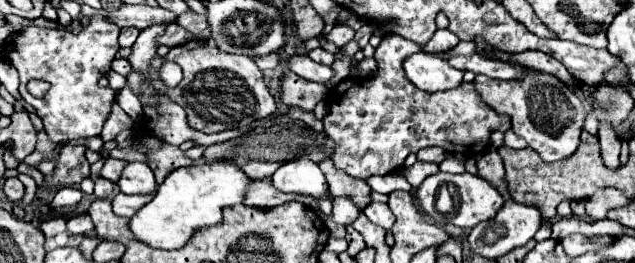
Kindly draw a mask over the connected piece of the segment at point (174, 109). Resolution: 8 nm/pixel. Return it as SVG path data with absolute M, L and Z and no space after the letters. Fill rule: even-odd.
M160 97L158 111L146 109L144 117L148 119L152 133L162 137L170 145L182 145L184 141L192 139L192 141L208 147L212 143L222 143L222 141L228 141L228 139L234 139L234 137L240 135L238 129L222 131L222 133L216 133L216 135L204 135L200 131L194 131L192 127L188 127L184 109L176 103L172 103L170 99L166 99L166 97Z

